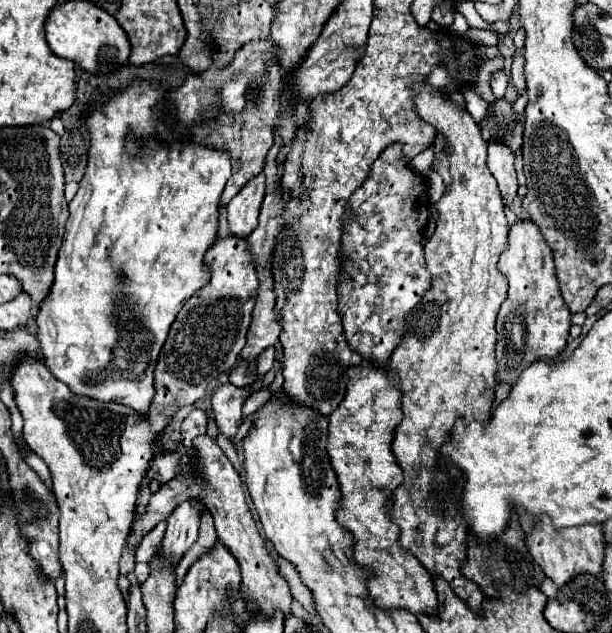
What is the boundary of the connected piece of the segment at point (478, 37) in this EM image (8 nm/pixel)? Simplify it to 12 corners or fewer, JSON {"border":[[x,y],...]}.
{"border":[[472,30],[464,36],[474,44],[496,46],[498,34],[492,30]]}

